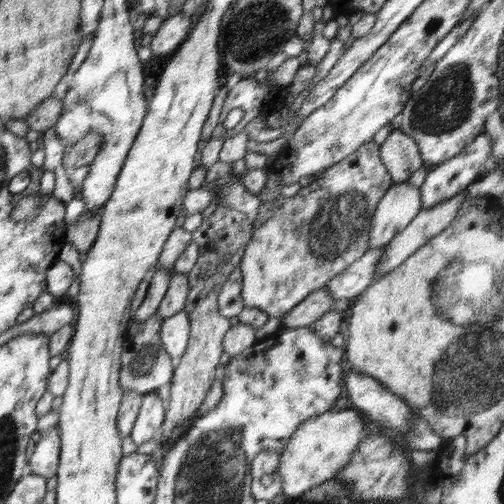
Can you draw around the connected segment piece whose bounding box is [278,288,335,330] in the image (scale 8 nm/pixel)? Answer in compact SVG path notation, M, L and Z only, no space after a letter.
M324 288L308 295L300 304L282 316L281 327L289 329L310 326L330 310L335 298Z

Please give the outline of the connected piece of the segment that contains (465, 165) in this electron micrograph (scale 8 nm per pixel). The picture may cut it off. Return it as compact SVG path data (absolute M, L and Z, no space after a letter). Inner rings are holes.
M484 132L476 135L476 138L465 146L456 156L446 162L431 166L427 170L426 180L420 186L421 207L423 210L432 208L437 204L442 204L445 200L463 193L468 185L472 184L479 177L482 164L491 155L492 137Z

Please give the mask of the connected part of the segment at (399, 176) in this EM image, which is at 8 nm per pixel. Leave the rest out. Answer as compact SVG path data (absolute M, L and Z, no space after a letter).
M399 128L392 130L380 144L380 156L393 183L407 183L424 165L417 142Z

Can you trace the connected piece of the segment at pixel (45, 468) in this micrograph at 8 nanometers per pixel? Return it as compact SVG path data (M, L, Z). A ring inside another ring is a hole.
M53 428L46 434L38 436L29 472L38 476L52 477L57 474L61 451L59 428Z

